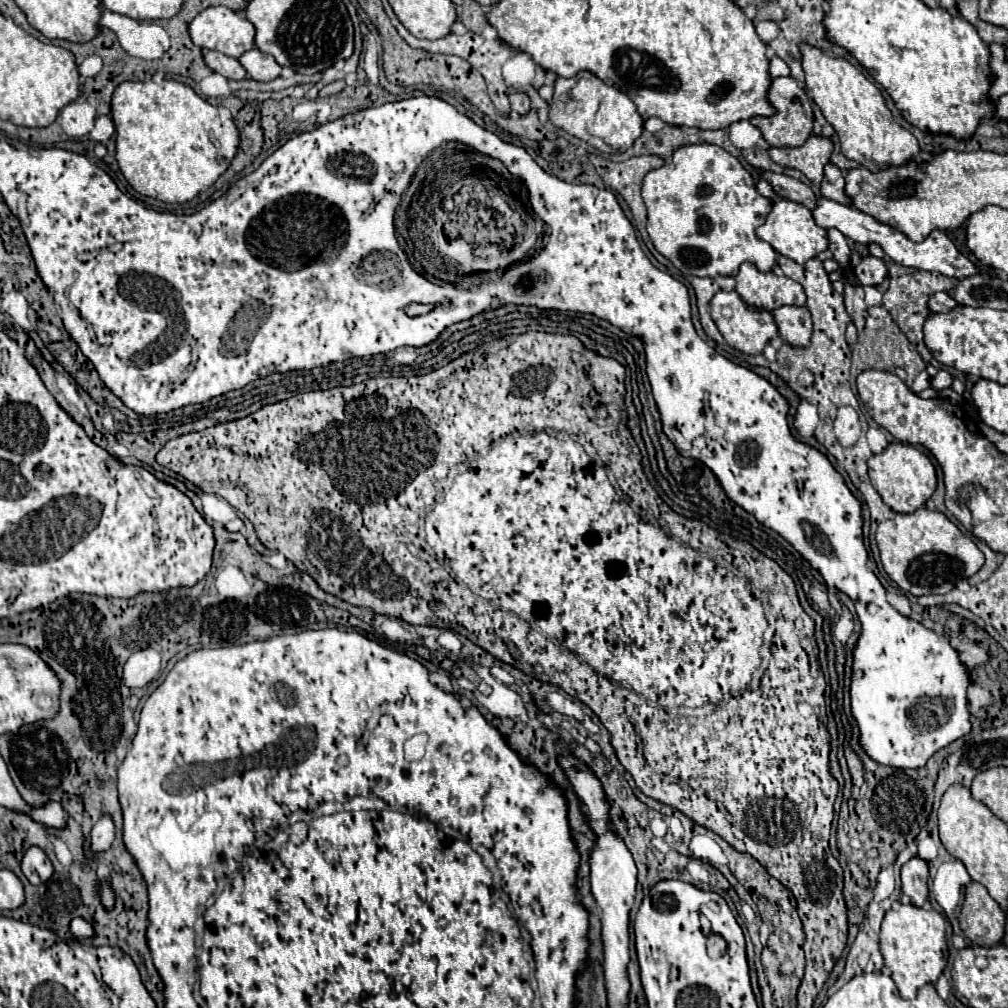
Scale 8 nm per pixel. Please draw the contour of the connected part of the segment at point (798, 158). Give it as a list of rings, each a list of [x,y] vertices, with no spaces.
[[[812,135],[802,147],[794,149],[768,149],[768,155],[774,163],[782,167],[798,169],[806,175],[806,179],[814,185],[820,185],[824,179],[824,165],[828,163],[832,153],[832,141],[826,137]]]

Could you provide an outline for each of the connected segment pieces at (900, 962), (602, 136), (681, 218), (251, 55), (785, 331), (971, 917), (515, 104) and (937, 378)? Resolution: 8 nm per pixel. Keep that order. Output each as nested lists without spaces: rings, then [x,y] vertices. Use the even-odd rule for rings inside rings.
[[[902,905],[898,911],[890,909],[886,915],[884,915],[884,921],[882,921],[882,931],[880,931],[880,951],[882,957],[884,957],[884,963],[886,967],[890,967],[892,971],[892,979],[900,991],[900,997],[902,999],[914,999],[916,991],[922,987],[922,985],[928,985],[928,983],[936,983],[938,975],[944,971],[946,967],[946,961],[948,961],[948,943],[946,943],[946,921],[944,917],[930,909],[922,909],[922,907],[916,907],[916,905]]]
[[[580,71],[570,79],[556,79],[550,103],[550,121],[554,127],[564,129],[602,153],[624,153],[644,131],[644,119],[636,105],[622,91],[606,85],[590,71]]]
[[[686,145],[672,155],[674,167],[660,167],[644,177],[642,197],[648,209],[648,235],[658,253],[662,253],[684,275],[718,277],[736,275],[740,265],[750,261],[758,271],[772,271],[776,265],[776,251],[756,237],[756,229],[770,213],[770,199],[756,191],[752,175],[740,165],[736,157],[722,151],[718,145]]]
[[[256,47],[242,53],[238,61],[246,69],[248,77],[254,79],[254,81],[272,81],[282,71],[282,67],[276,63],[276,59],[272,55],[266,55],[266,53],[258,51]]]
[[[780,307],[772,311],[780,337],[792,347],[808,347],[812,337],[812,319],[806,307]]]
[[[972,881],[964,893],[960,911],[960,929],[974,945],[992,947],[1004,937],[1004,913],[998,903],[988,895],[986,887]]]
[[[510,93],[510,105],[520,115],[526,115],[530,111],[530,99],[524,93]]]
[[[938,371],[936,375],[934,375],[934,379],[930,379],[930,385],[932,385],[932,389],[936,389],[936,391],[942,391],[942,389],[946,389],[946,387],[950,387],[950,383],[952,383],[952,377],[950,377],[950,373],[948,371]]]

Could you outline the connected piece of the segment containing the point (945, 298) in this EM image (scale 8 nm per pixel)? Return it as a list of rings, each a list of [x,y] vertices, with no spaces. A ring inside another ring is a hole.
[[[934,293],[928,299],[928,307],[932,313],[948,313],[952,307],[956,307],[958,303],[948,295],[948,293]]]

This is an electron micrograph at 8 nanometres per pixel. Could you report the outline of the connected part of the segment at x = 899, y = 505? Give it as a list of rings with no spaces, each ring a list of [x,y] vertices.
[[[890,443],[882,453],[868,459],[868,475],[882,501],[896,513],[914,513],[922,507],[936,489],[936,471],[932,461],[912,445]]]

